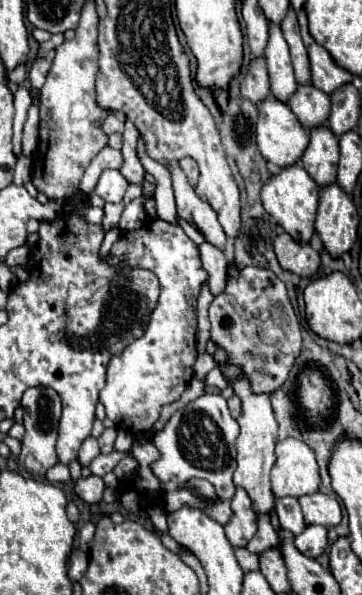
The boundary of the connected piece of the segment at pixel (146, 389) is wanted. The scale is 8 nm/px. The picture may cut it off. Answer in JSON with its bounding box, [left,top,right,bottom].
[99,220,207,434]

